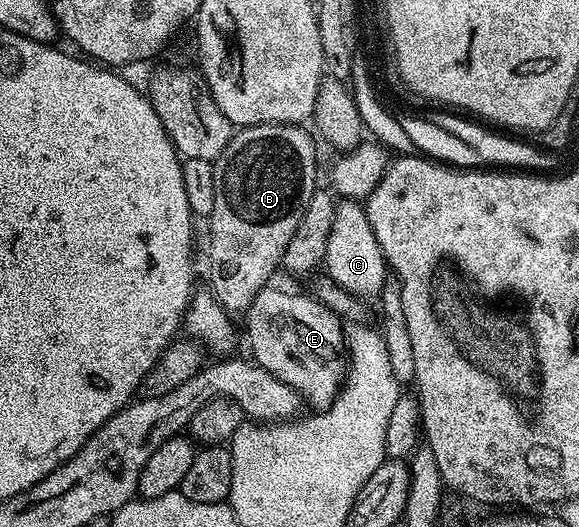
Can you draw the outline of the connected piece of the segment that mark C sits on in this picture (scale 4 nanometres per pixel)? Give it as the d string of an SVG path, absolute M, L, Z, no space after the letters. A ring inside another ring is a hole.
M340 199L337 200L334 211L334 224L330 226L330 240L326 242L326 255L324 256L323 268L328 269L327 276L334 282L341 285L353 296L367 297L366 295L379 294L385 288L384 269L386 273L386 262L384 253L380 250L378 239L374 235L374 227L370 227L368 210L359 200Z

